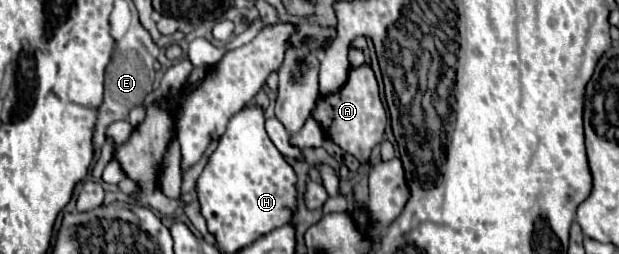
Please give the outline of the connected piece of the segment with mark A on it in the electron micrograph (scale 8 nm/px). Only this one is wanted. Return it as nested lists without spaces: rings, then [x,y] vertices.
[[[367,63],[349,69],[345,85],[331,95],[319,97],[311,115],[319,125],[323,125],[323,131],[333,139],[335,145],[339,145],[343,151],[351,153],[359,161],[367,161],[371,149],[383,141],[388,123],[387,112],[379,97],[375,73]]]

